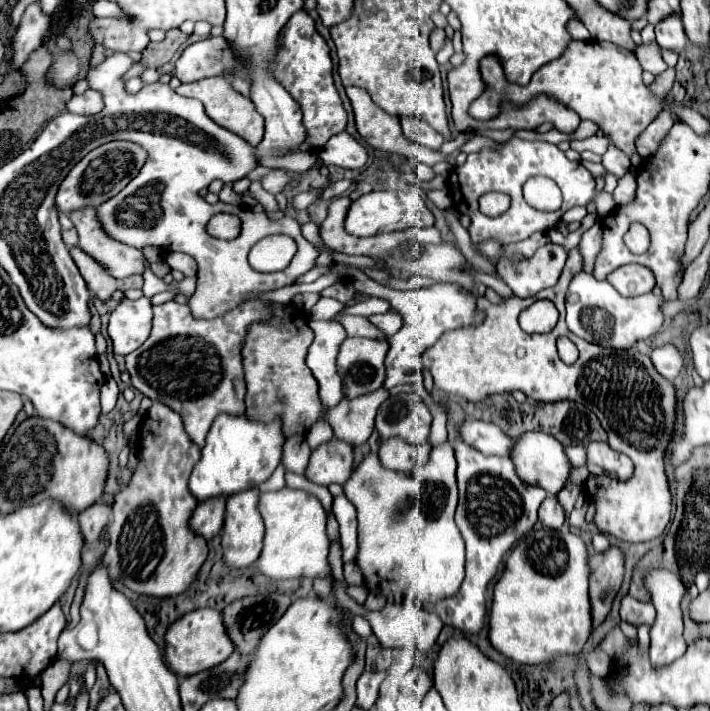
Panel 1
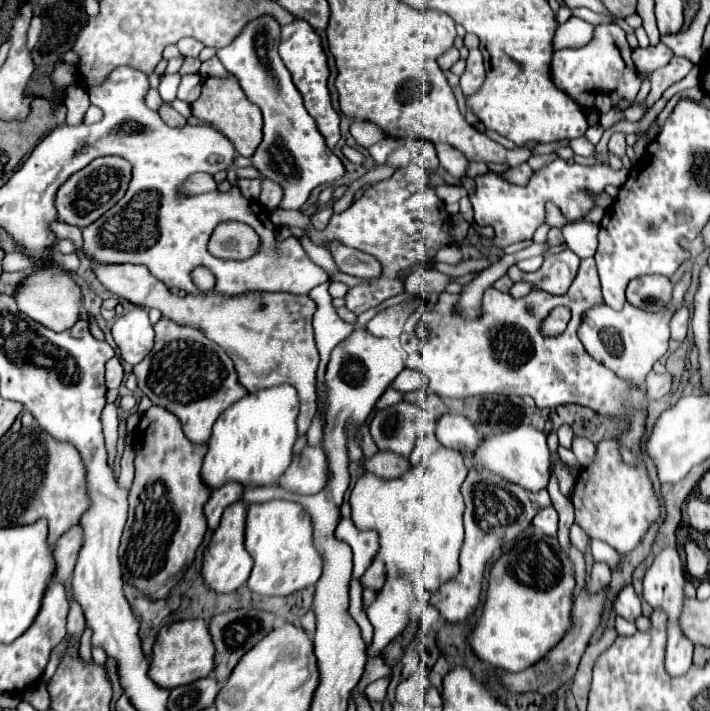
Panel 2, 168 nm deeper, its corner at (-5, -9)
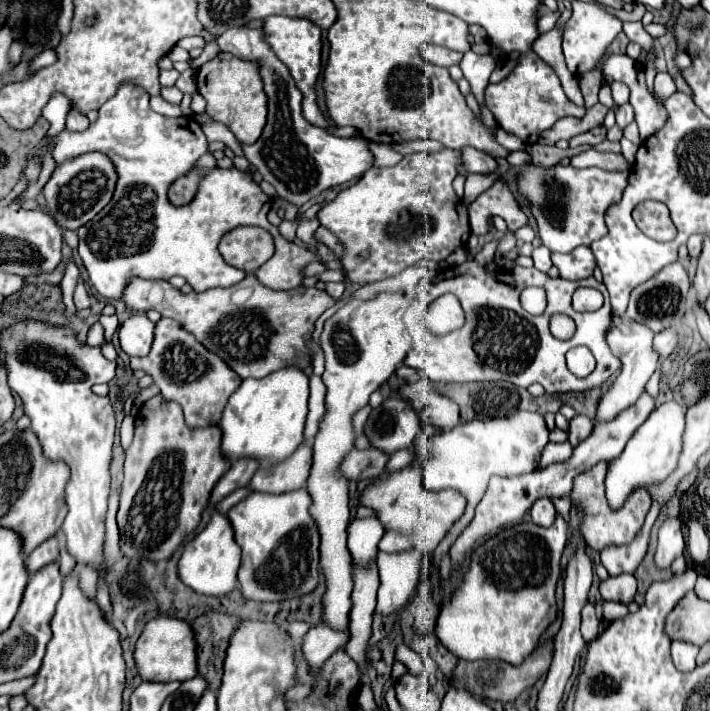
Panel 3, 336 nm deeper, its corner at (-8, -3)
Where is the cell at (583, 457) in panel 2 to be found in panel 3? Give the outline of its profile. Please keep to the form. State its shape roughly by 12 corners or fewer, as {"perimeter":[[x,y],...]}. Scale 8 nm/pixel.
{"perimeter":[[586,415],[568,423],[568,441],[576,447],[592,433],[594,425]]}

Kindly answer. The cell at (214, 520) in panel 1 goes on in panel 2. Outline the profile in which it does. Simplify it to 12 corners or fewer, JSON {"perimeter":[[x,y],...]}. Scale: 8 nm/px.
{"perimeter":[[223,485],[211,493],[205,509],[211,531],[219,527],[223,511],[239,501],[243,487]]}

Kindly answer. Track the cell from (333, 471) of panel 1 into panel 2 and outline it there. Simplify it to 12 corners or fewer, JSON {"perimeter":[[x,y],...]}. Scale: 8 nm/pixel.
{"perimeter":[[321,445],[293,457],[279,485],[293,493],[319,493],[327,485]]}

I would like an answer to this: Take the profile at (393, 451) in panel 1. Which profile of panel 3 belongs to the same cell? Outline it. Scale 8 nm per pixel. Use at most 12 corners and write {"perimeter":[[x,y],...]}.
{"perimeter":[[352,449],[340,465],[346,481],[374,479],[388,455]]}

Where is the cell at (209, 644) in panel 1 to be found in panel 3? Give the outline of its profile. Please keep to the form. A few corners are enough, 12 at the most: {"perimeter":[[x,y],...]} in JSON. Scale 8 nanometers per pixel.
{"perimeter":[[172,617],[150,619],[136,641],[144,681],[188,681],[194,631]]}

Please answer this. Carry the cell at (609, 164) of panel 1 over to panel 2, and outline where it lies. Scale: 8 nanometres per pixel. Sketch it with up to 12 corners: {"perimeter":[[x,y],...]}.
{"perimeter":[[613,133],[609,153],[625,157],[625,135]]}

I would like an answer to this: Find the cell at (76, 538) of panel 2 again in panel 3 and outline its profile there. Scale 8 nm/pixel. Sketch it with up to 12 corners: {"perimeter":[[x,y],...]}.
{"perimeter":[[56,537],[40,543],[26,555],[26,571],[32,575],[44,565],[58,561]]}

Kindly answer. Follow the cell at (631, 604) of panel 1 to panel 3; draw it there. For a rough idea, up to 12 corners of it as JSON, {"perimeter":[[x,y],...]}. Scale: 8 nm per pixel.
{"perimeter":[[630,573],[600,581],[606,601],[628,605],[636,595],[636,577]]}

